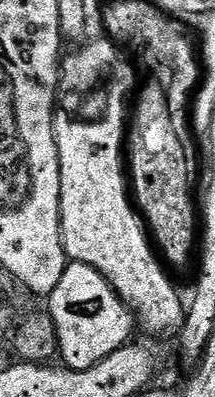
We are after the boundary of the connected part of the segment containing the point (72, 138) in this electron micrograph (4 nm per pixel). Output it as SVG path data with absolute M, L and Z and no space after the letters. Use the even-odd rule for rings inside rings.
M110 39L102 40L81 46L68 57L66 54L59 66L59 87L55 91L55 142L61 167L59 229L63 232L63 246L71 261L93 267L110 283L115 294L137 314L138 324L149 336L175 335L183 328L185 301L179 298L178 291L167 278L168 270L161 264L149 240L148 230L129 196L129 181L125 176L125 130L129 125L127 96L130 93L132 96L136 88L137 73L132 62L123 58L124 50L120 46Z

